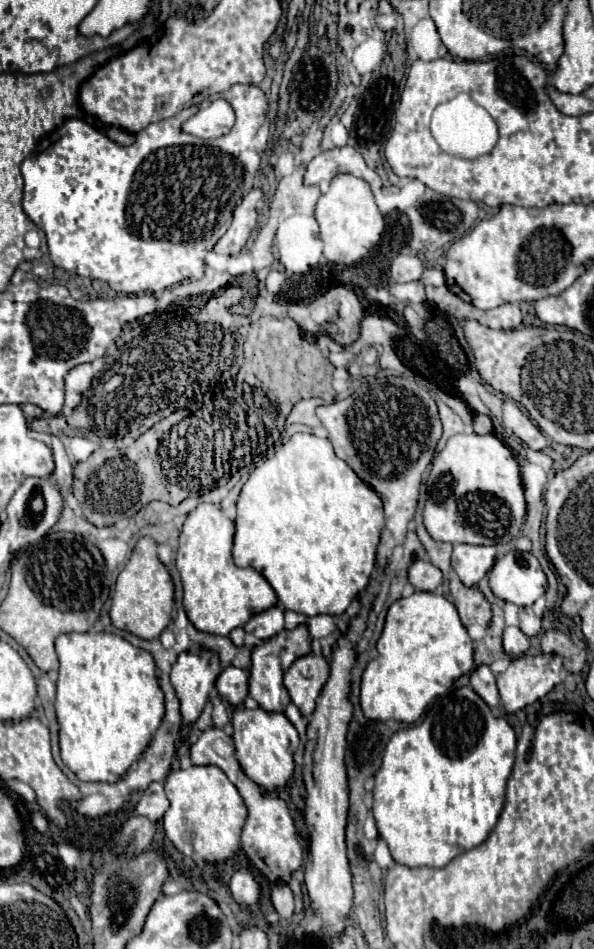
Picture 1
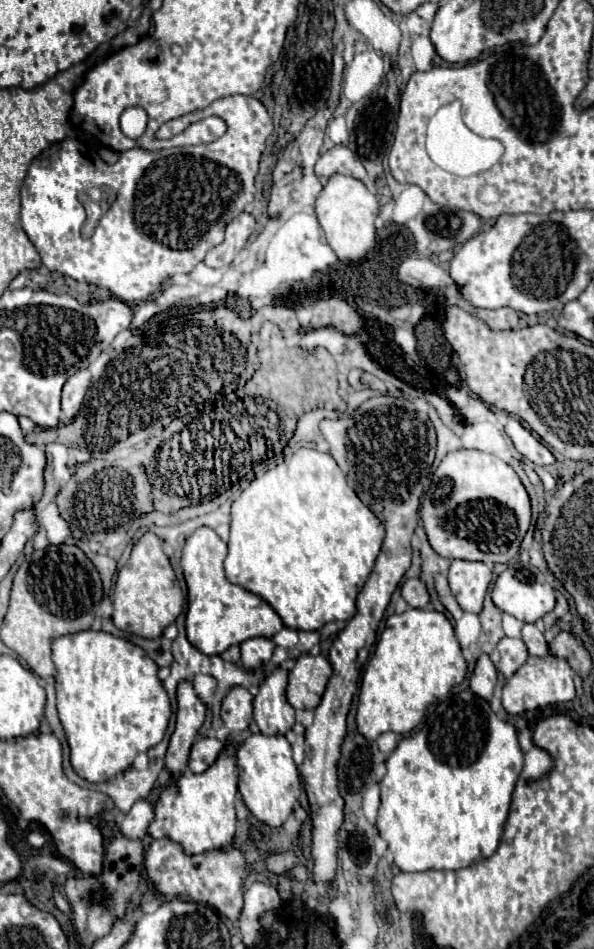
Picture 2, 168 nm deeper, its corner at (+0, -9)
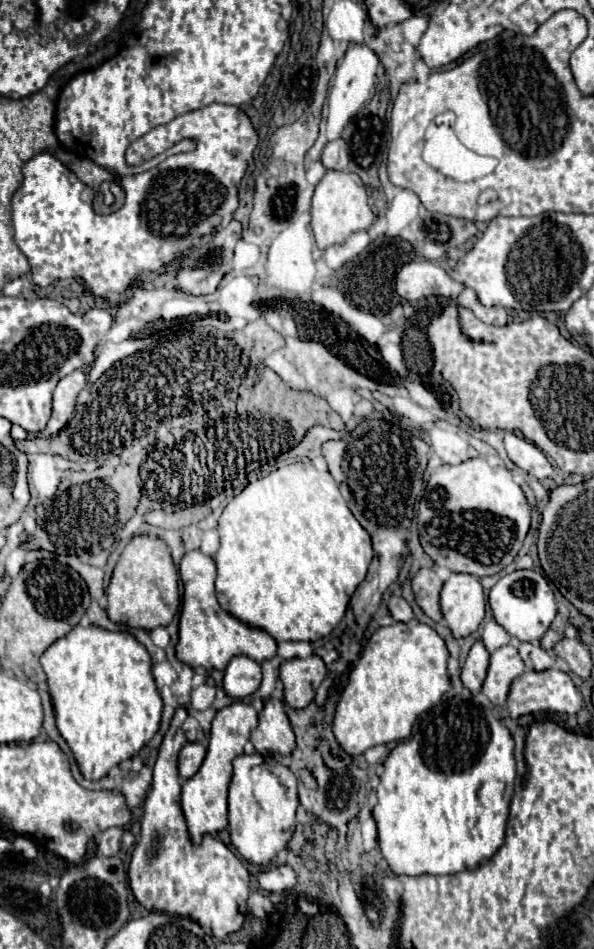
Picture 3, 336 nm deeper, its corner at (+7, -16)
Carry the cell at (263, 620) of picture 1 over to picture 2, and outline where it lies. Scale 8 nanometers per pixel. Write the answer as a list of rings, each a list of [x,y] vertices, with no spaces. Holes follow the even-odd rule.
[[[254,637],[254,639],[248,639],[240,645],[240,653],[242,653],[240,661],[242,661],[244,669],[258,669],[270,661],[272,651],[274,651],[272,639]]]

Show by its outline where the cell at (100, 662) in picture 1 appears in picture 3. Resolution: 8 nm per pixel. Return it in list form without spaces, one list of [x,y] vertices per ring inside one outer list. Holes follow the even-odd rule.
[[[77,626],[43,652],[41,666],[47,674],[57,728],[69,744],[85,780],[101,780],[113,766],[133,758],[157,734],[161,722],[161,696],[151,674],[151,658],[145,646],[131,634],[109,632],[97,626]]]

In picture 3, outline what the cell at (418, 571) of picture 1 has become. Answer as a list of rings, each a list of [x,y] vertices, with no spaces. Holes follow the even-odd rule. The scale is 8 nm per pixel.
[[[393,596],[393,598],[389,600],[389,612],[391,612],[391,616],[393,616],[395,620],[399,620],[399,622],[409,622],[409,620],[413,620],[413,610],[411,610],[409,602],[407,602],[403,596]]]

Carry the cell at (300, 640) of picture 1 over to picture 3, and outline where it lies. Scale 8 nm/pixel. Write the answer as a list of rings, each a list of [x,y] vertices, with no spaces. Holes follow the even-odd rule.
[[[279,698],[265,702],[263,710],[259,712],[259,724],[251,732],[249,740],[261,754],[291,754],[295,748],[295,734]]]

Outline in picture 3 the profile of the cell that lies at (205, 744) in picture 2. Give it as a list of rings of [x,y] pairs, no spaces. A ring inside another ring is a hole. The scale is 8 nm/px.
[[[187,742],[179,752],[179,776],[181,780],[189,780],[199,766],[203,764],[207,748],[199,742]]]

